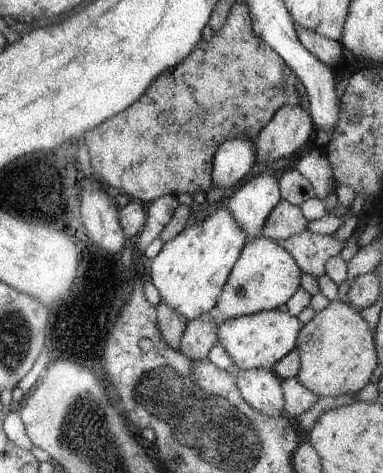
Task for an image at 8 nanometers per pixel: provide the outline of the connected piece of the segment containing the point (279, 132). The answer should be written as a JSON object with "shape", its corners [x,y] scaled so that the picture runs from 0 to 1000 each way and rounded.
{"shape":[[[783,222],[736,224],[661,296],[671,347],[708,347],[775,326],[812,296],[817,266],[809,241]]]}

